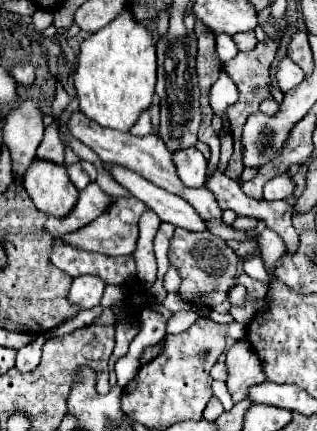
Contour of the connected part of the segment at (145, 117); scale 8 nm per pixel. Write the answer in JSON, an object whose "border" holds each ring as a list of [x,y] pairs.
{"border":[[[145,110],[139,120],[131,128],[130,133],[135,136],[147,136],[154,133],[148,110]]]}

